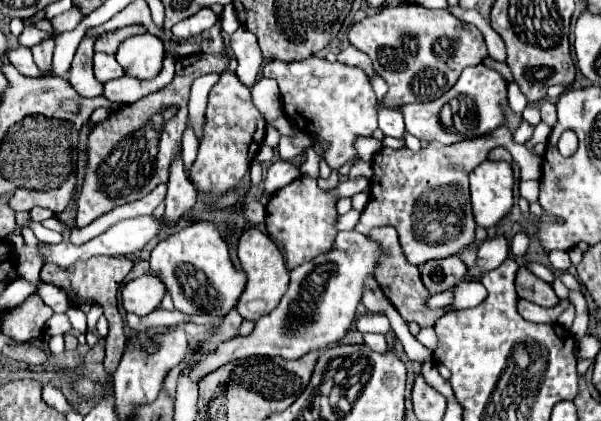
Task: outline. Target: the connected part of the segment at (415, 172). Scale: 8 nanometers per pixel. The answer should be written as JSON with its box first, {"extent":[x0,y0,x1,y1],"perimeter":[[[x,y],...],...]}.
{"extent":[354,128,542,266],"perimeter":[[[506,128],[492,132],[492,136],[480,136],[476,140],[452,146],[428,142],[418,152],[412,152],[408,148],[392,150],[382,146],[374,154],[372,162],[374,178],[370,184],[370,202],[354,230],[368,234],[378,226],[394,226],[398,230],[404,256],[414,266],[460,254],[464,248],[472,246],[476,230],[468,192],[468,174],[478,164],[482,164],[488,152],[496,146],[506,148],[520,164],[522,180],[540,180],[542,158],[530,154],[524,144],[516,144],[512,140],[512,132],[508,132]]]}

